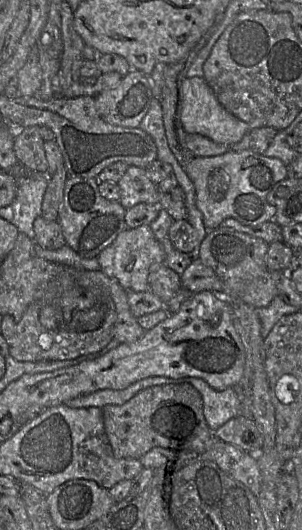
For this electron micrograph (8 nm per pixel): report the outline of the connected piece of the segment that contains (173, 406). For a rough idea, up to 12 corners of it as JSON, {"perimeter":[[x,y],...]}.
{"perimeter":[[190,383],[101,410],[116,458],[220,441]]}

